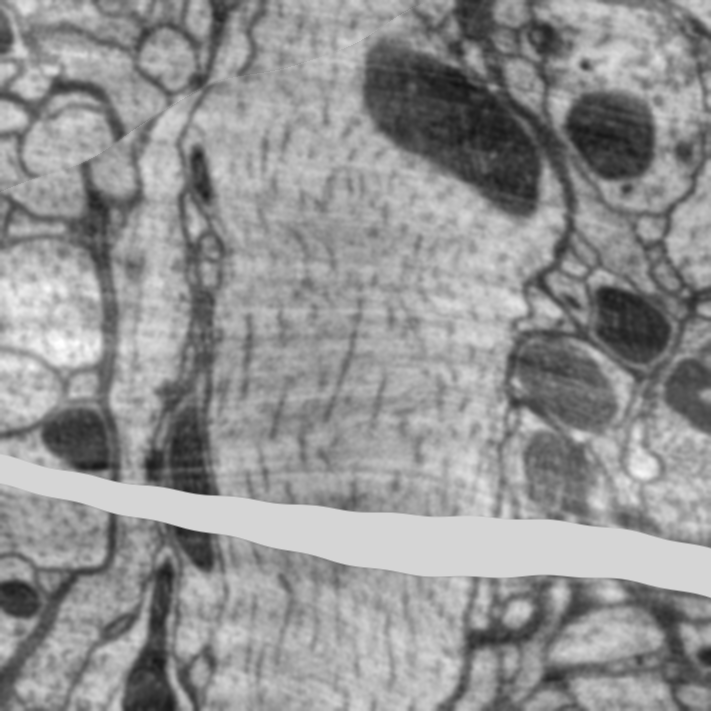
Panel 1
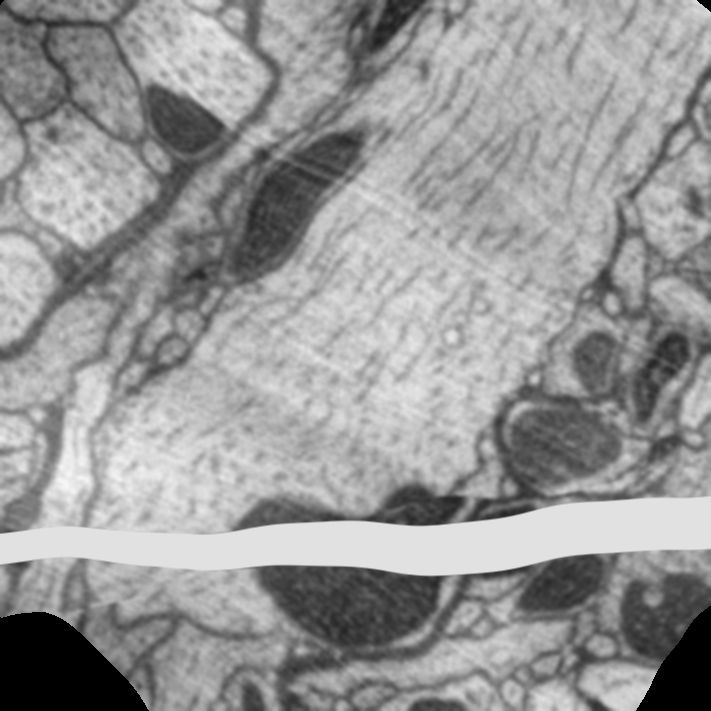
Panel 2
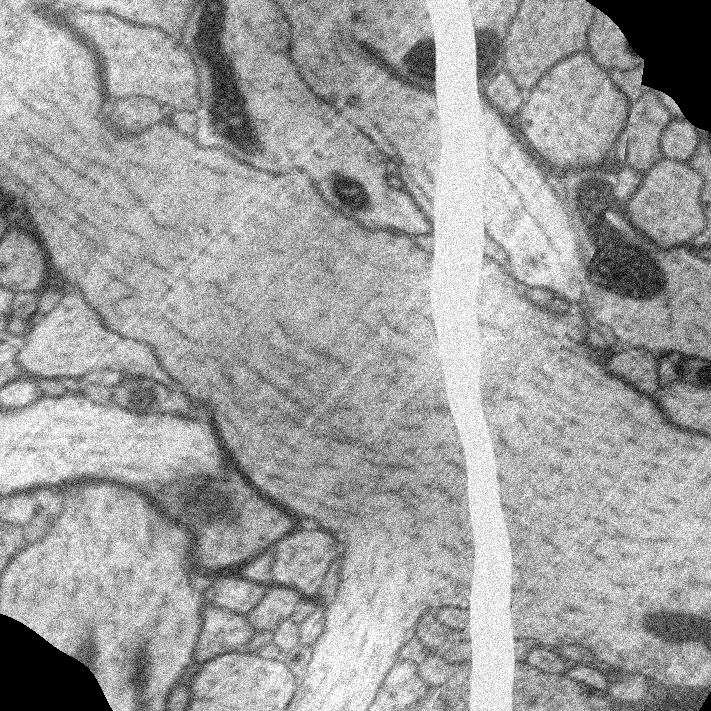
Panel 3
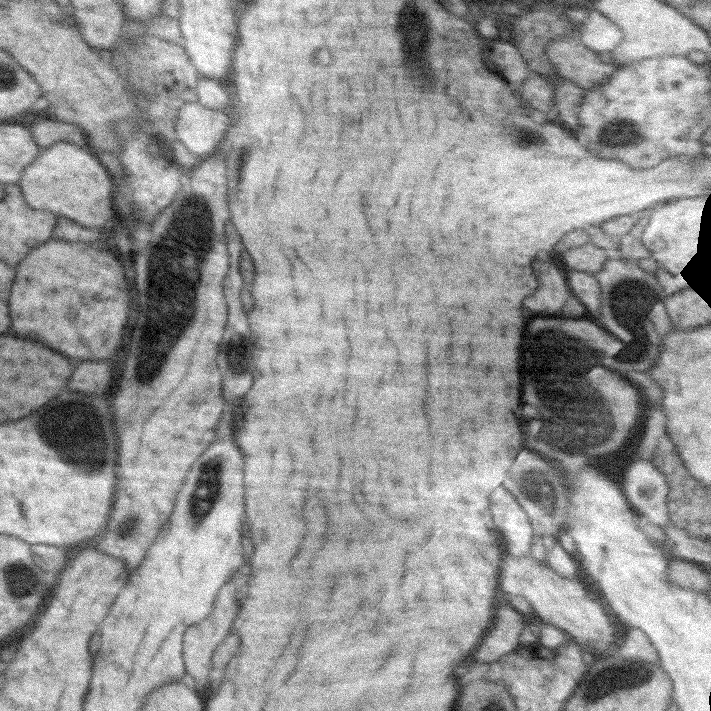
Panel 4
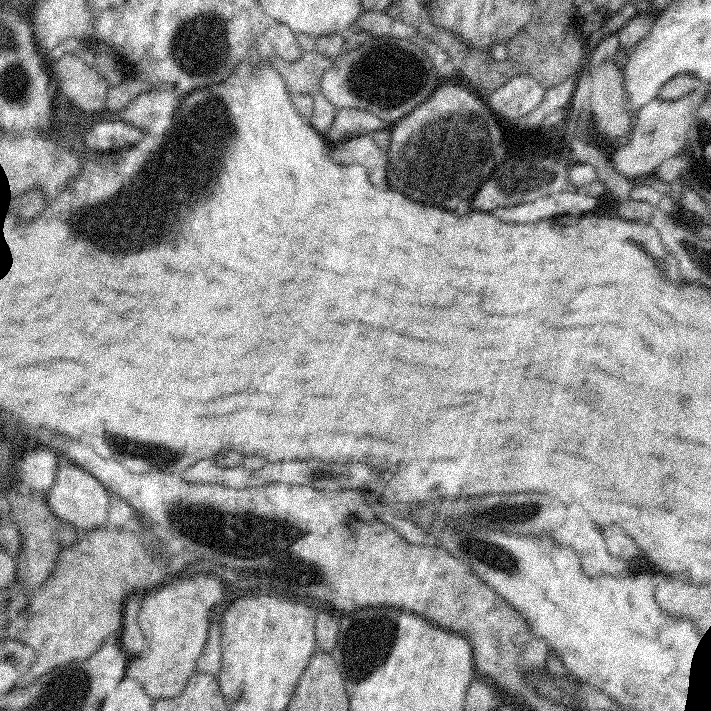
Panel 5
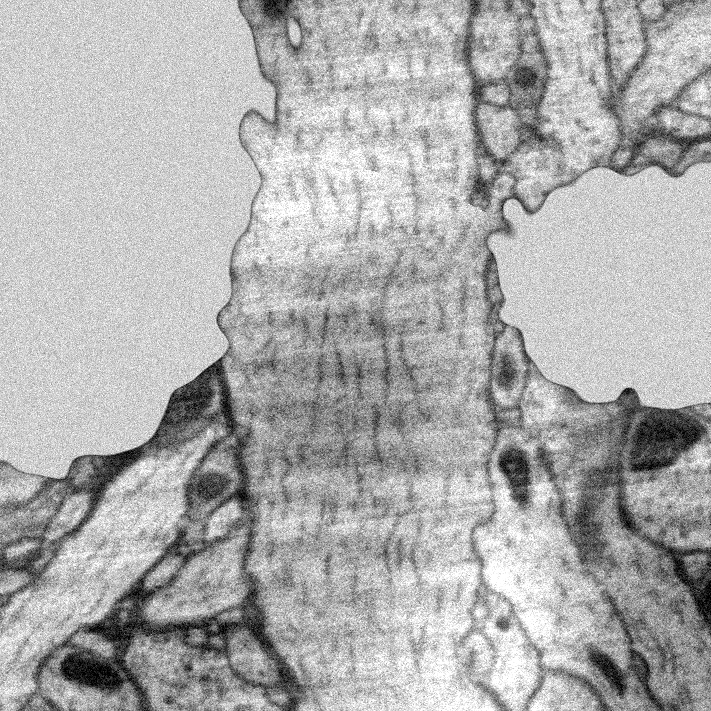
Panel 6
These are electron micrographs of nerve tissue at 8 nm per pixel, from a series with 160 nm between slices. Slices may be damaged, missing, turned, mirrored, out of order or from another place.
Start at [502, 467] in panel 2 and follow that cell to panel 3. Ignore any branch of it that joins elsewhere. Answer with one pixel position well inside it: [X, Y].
[304, 554]

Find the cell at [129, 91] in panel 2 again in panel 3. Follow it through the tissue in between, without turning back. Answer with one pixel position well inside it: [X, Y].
[533, 44]

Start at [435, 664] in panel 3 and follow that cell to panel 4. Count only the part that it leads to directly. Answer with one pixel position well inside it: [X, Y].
[575, 63]

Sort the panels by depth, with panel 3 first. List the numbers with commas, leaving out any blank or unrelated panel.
3, 6, 4, 5, 1, 2

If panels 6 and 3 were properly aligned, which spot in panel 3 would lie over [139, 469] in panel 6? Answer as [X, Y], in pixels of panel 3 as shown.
[109, 471]

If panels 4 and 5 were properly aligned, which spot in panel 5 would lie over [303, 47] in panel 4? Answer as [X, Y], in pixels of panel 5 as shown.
[30, 352]

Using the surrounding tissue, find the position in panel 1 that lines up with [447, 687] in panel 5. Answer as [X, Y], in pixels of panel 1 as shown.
[50, 552]

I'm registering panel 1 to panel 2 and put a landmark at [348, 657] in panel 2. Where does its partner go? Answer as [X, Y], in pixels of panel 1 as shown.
[488, 95]

